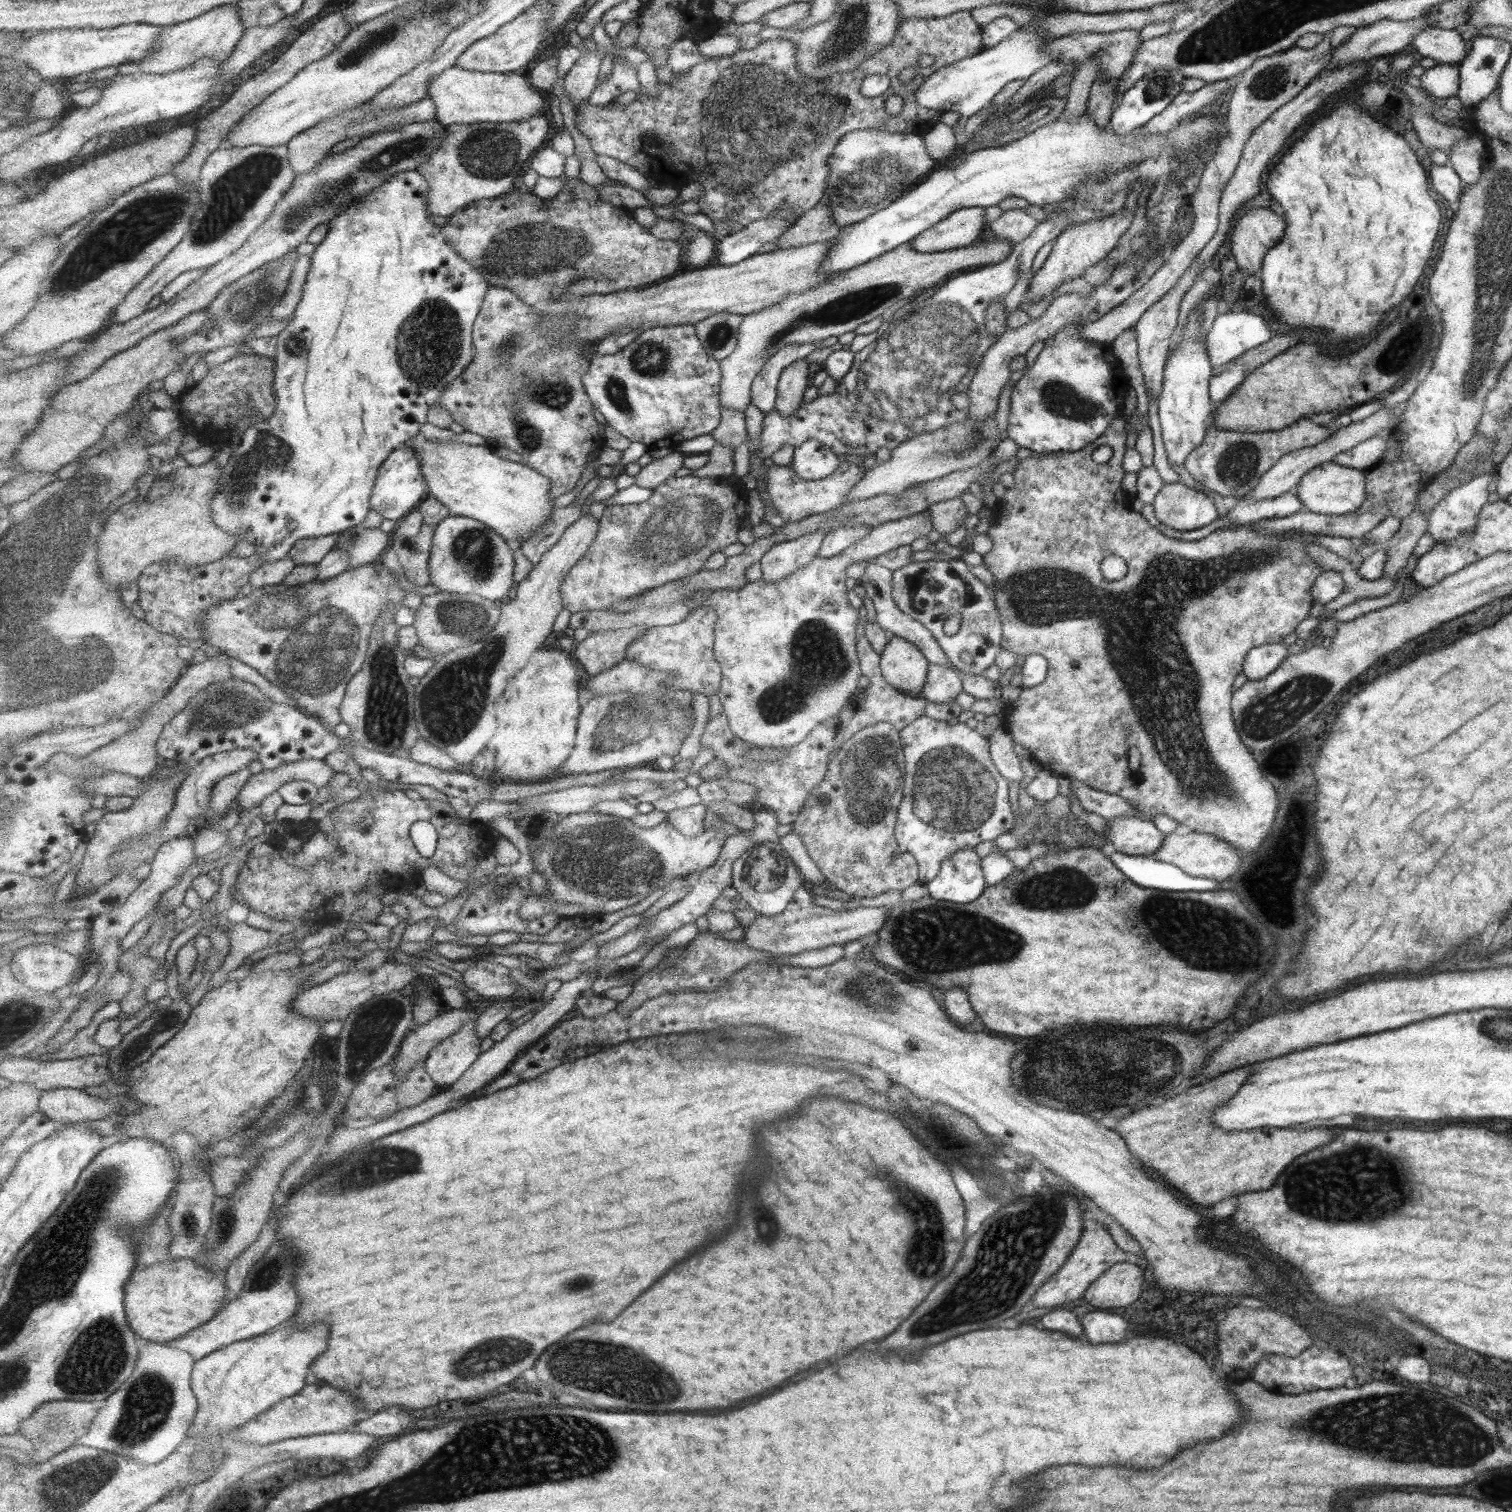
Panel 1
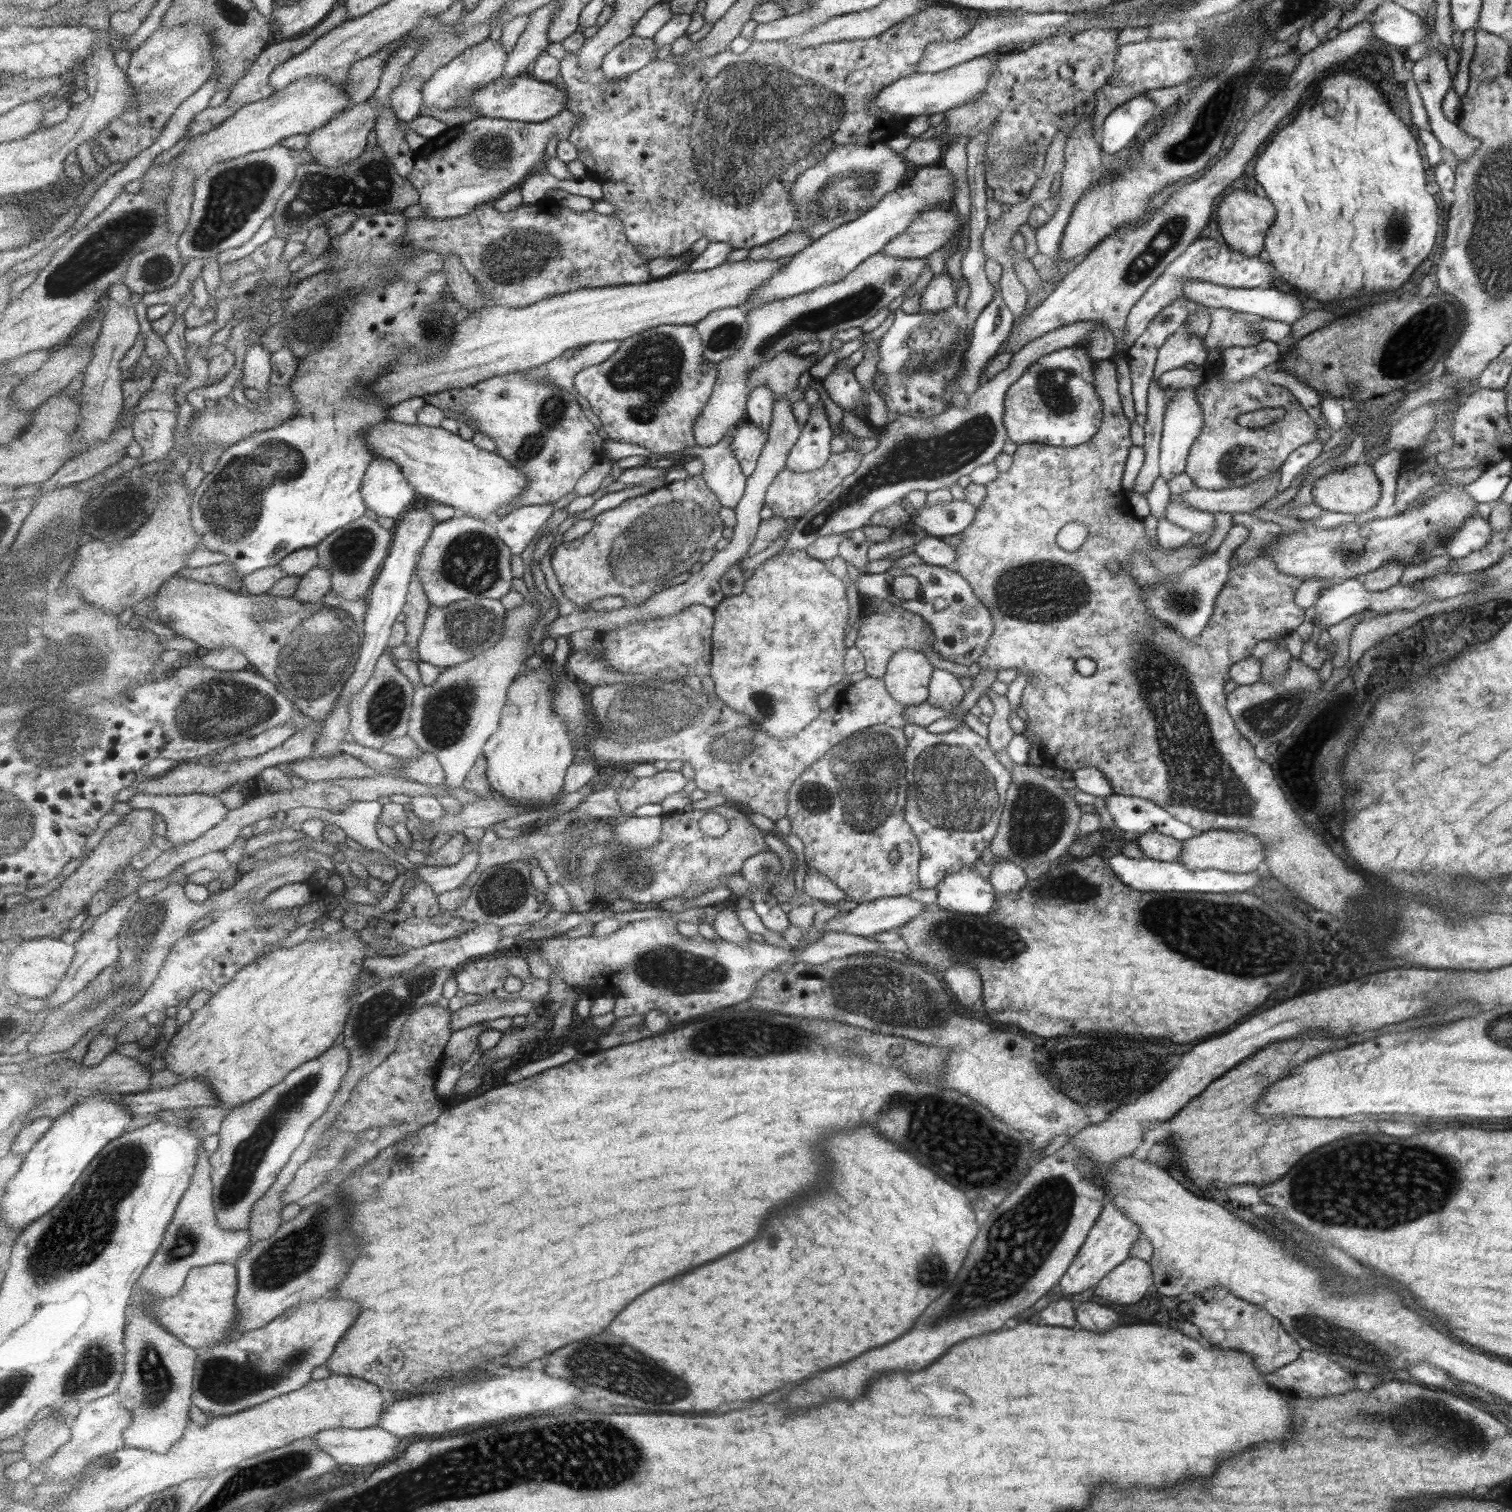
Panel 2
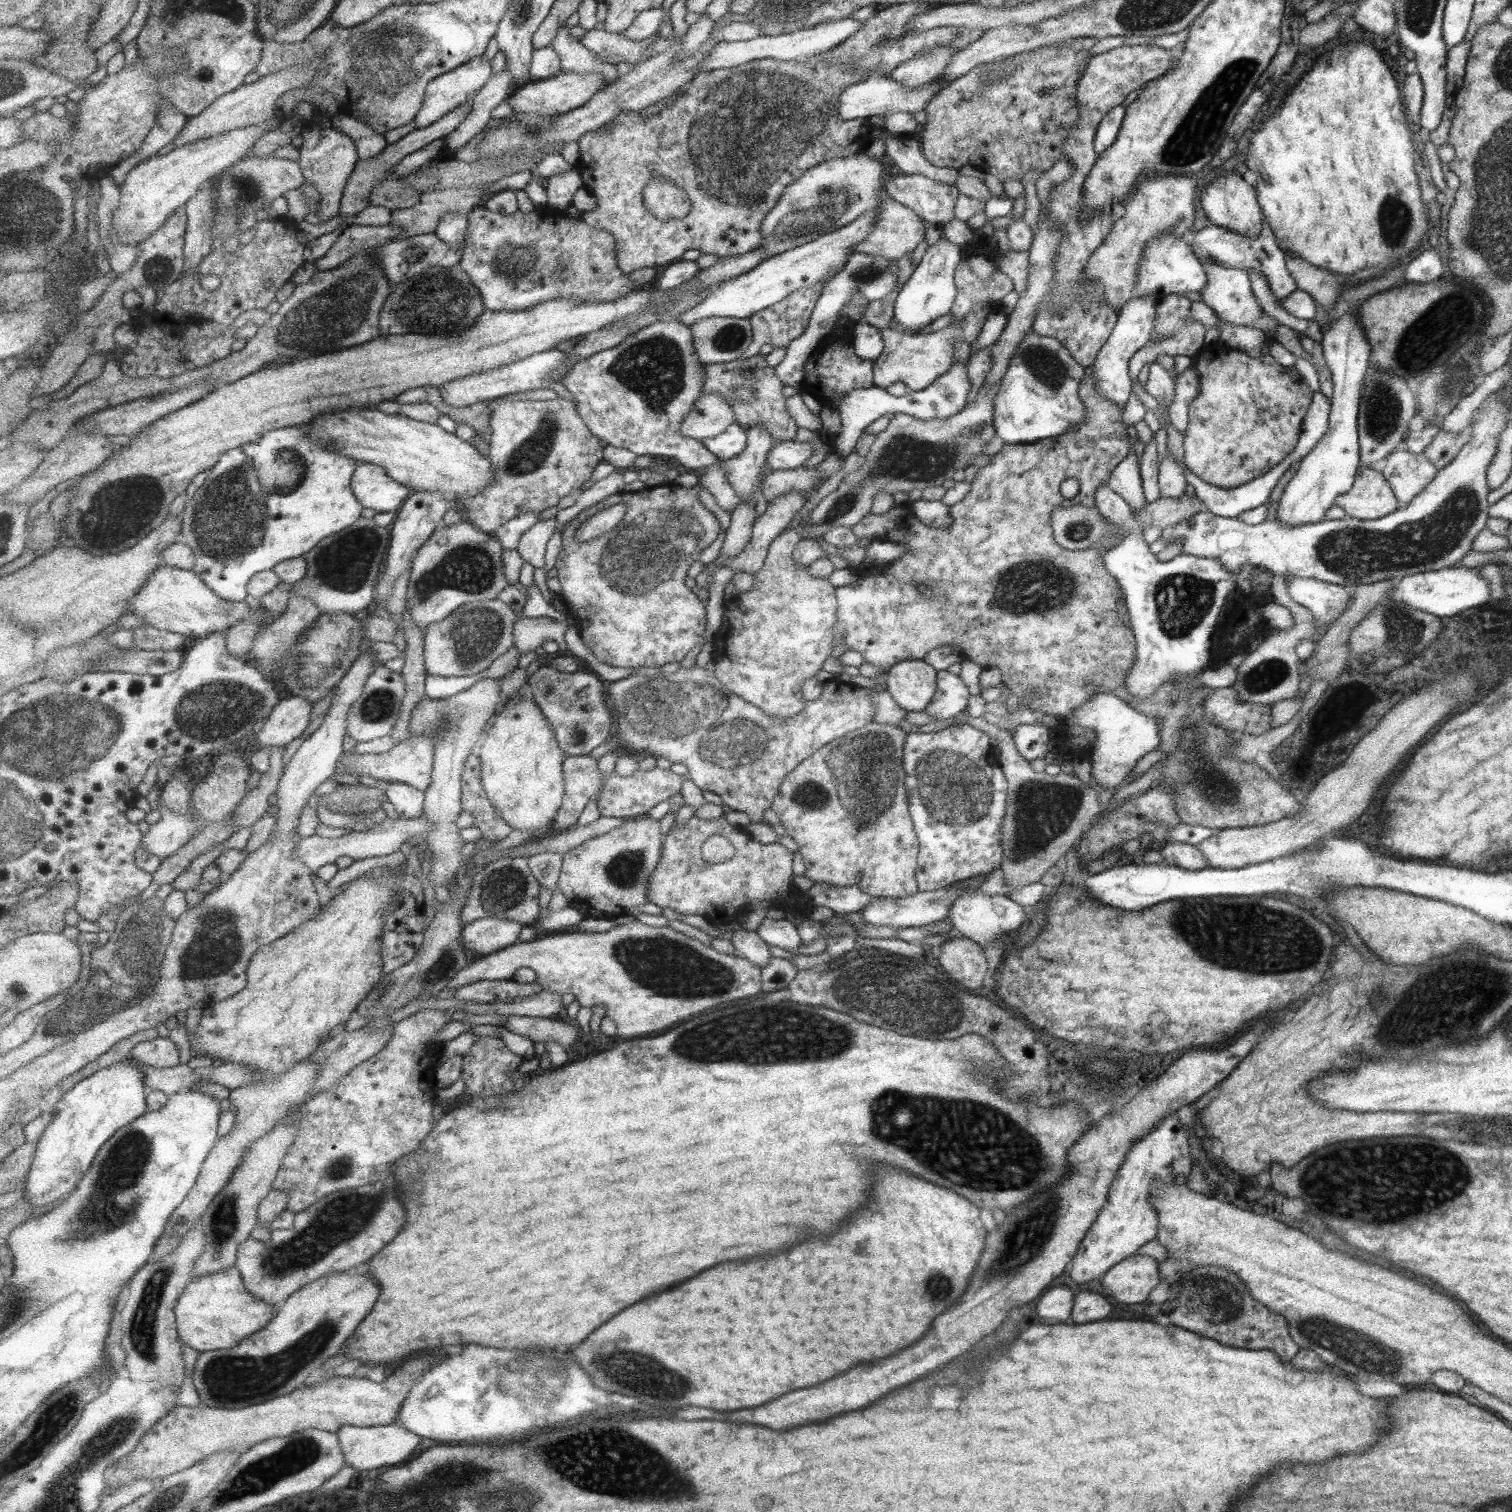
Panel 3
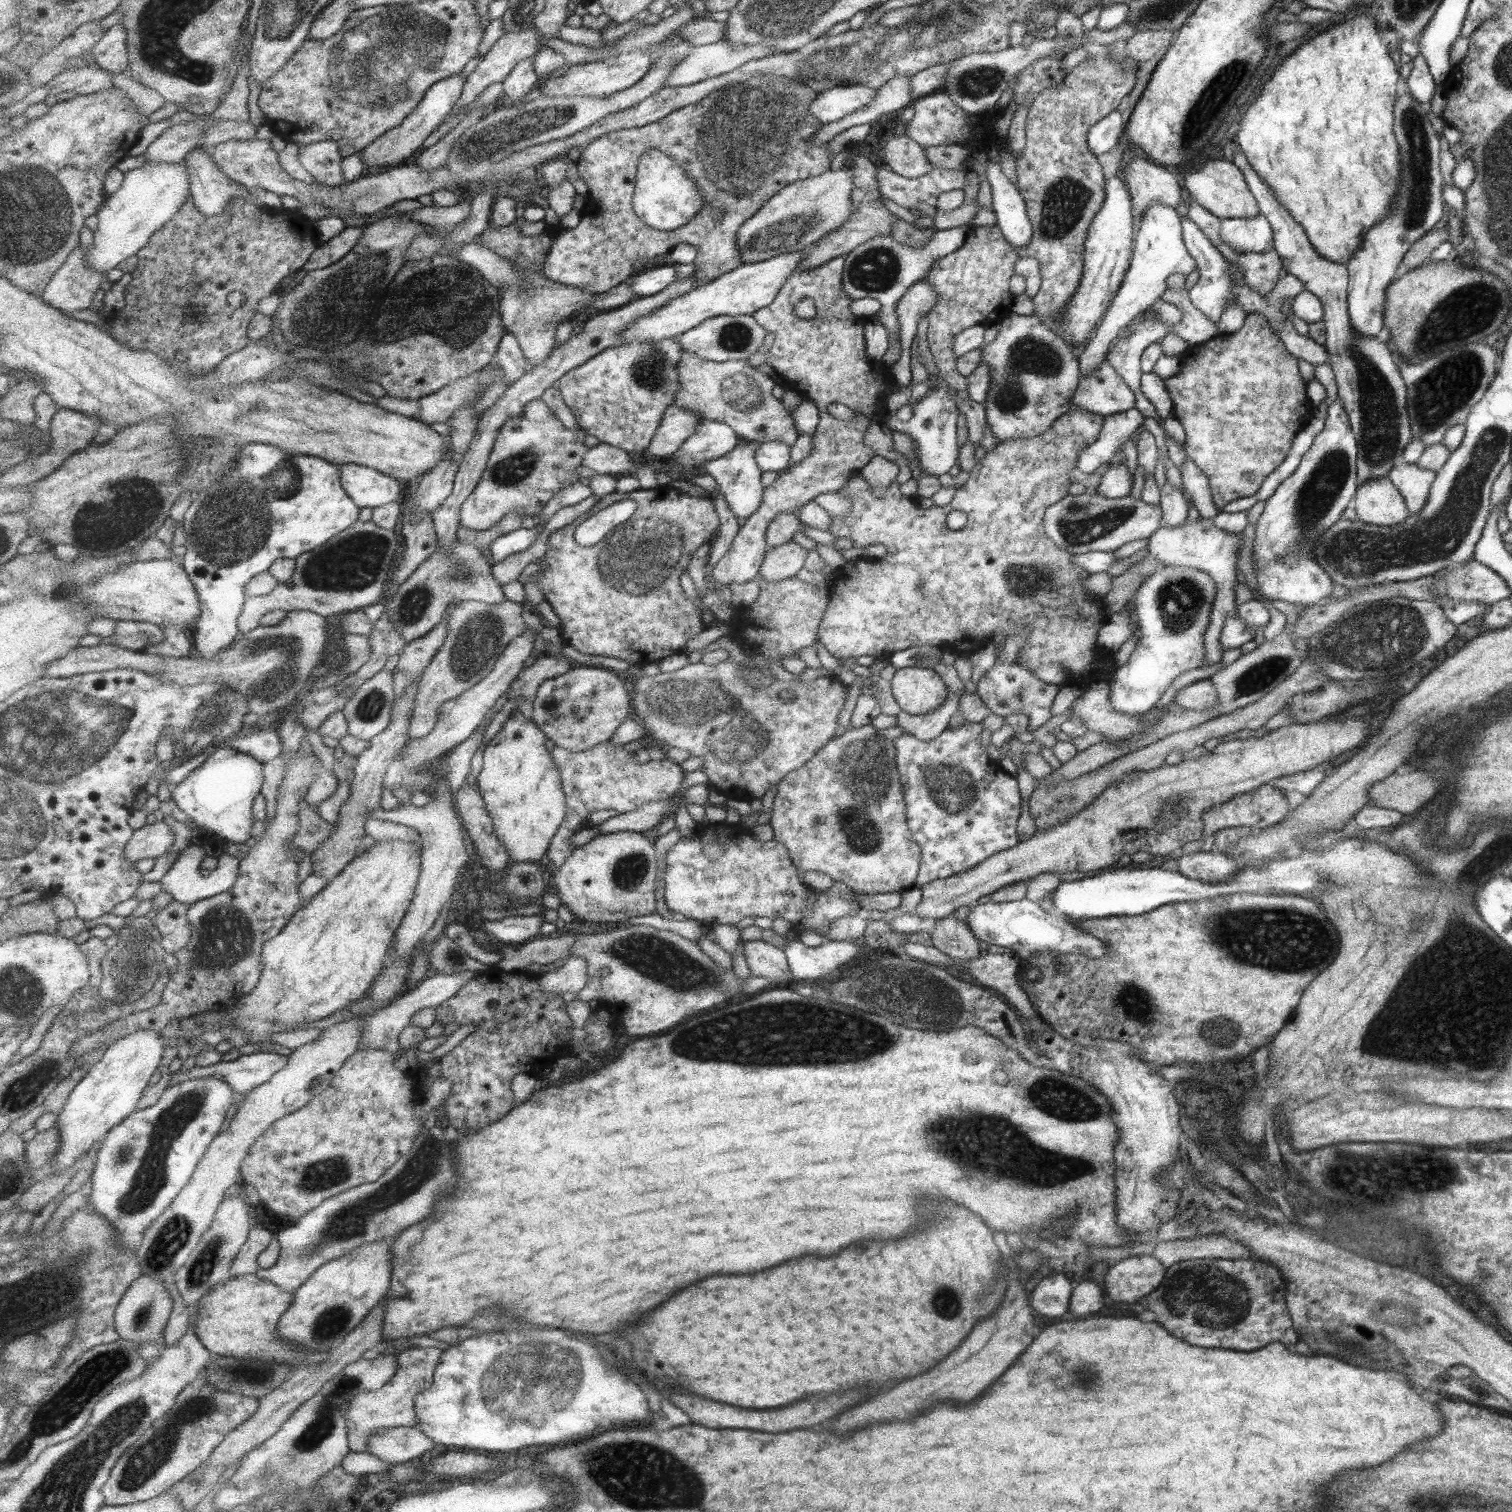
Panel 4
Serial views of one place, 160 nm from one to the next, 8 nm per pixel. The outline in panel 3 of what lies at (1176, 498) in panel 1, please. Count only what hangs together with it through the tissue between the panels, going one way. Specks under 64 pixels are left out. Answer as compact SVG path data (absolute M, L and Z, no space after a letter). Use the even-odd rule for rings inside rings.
M1487 400L1481 408L1478 420L1471 427L1470 441L1458 452L1458 455L1443 469L1439 469L1434 479L1427 483L1402 509L1398 508L1389 515L1375 520L1357 520L1344 516L1339 520L1323 520L1317 523L1302 524L1298 527L1285 526L1273 519L1259 524L1245 524L1242 520L1217 516L1207 510L1200 510L1187 520L1166 526L1159 536L1165 544L1182 540L1181 553L1210 558L1219 561L1233 576L1236 576L1242 564L1261 566L1273 576L1307 577L1329 583L1331 586L1356 587L1385 579L1401 579L1402 576L1434 571L1451 567L1473 547L1473 540L1482 530L1487 516L1485 471L1495 453L1496 437L1505 428L1506 413L1509 408L1500 401Z

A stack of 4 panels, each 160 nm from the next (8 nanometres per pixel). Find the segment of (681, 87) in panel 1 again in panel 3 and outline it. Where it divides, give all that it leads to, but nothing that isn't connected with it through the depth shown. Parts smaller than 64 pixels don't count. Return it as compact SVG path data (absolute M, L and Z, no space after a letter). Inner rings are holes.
M917 1L877 9L871 18L863 21L860 30L827 53L801 62L765 58L741 66L701 72L686 87L686 91L661 108L658 115L642 117L635 111L621 111L608 129L591 131L578 140L580 160L587 167L581 172L585 178L583 188L597 198L597 208L581 214L581 219L615 236L619 264L628 275L642 268L666 267L681 260L687 250L699 250L702 254L725 258L759 249L764 241L763 221L778 204L787 186L816 164L863 152L873 139L871 130L875 120L863 117L843 120L838 113L841 92L868 76L851 72L842 64L825 62L825 57L839 54L839 57L845 55L851 61L861 59L884 40L892 40L909 31L907 21L930 8L929 3ZM564 26L552 47L559 54L564 73L599 73L604 76L604 84L613 84L621 76L616 64L605 64L597 60L597 55L571 34L571 28ZM658 176L674 180L690 196L691 211L687 216L662 221L647 209L645 187Z

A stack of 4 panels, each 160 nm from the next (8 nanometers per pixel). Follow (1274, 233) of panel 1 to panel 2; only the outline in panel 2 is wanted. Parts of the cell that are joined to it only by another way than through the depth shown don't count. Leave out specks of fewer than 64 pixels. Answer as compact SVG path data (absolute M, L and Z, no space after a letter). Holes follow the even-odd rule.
M1235 189L1225 193L1216 202L1217 226L1223 243L1243 256L1256 256L1265 247L1266 232L1274 223L1277 209L1265 198L1258 198L1253 192Z

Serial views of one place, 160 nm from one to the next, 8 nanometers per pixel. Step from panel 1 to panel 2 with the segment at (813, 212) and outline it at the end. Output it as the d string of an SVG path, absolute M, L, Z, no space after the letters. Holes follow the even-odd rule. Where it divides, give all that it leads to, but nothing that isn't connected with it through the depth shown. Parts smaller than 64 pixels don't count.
M787 231L785 235L778 239L771 240L770 243L751 249L745 259L750 261L777 260L778 258L791 257L797 252L801 252L812 243L809 233L805 231Z

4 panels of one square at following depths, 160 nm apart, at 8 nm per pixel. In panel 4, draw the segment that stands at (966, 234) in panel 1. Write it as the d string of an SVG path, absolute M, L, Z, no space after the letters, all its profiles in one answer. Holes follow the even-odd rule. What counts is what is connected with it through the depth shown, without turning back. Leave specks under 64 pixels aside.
M856 151L846 163L847 168L852 172L854 180L854 188L850 192L851 197L851 215L846 223L833 232L824 236L821 240L811 245L810 251L802 258L799 271L809 270L810 268L825 264L828 260L837 258L837 256L845 257L848 252L854 250L860 244L866 243L868 240L874 239L876 236L890 234L889 226L893 222L892 214L883 206L881 202L881 189L878 187L878 180L875 180L875 166ZM879 200L879 204L877 204Z

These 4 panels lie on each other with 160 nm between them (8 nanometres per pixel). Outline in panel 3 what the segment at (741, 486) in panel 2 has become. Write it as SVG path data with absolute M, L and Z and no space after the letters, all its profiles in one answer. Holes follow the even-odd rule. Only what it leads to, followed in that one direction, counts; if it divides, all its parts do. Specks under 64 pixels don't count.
M721 466L707 468L699 482L716 499L723 511L732 513L744 501Z

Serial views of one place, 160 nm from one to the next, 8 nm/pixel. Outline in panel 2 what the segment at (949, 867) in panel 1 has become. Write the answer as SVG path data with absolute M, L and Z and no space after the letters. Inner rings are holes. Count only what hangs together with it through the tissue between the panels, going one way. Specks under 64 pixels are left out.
M974 867L955 871L953 874L941 880L934 889L937 892L934 906L943 910L961 913L964 918L984 915L986 912L994 911L994 898L996 894L993 892L991 885L989 885L989 881L981 878Z

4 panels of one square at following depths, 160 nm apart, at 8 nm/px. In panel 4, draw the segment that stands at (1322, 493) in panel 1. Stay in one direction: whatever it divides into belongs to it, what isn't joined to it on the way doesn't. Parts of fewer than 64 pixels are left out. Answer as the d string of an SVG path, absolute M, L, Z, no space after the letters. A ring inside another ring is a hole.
M1386 476L1361 484L1353 497L1355 514L1365 524L1398 525L1409 515L1401 493Z

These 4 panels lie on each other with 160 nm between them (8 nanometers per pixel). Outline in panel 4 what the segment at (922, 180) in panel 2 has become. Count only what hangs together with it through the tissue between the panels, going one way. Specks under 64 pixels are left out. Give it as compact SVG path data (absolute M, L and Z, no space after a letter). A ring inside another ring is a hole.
M807 246L786 255L771 257L763 262L738 266L735 270L726 272L723 276L683 296L678 296L663 308L632 322L622 332L622 342L629 344L631 341L658 341L675 338L716 316L741 316L742 314L754 316L758 310L767 308L774 302L775 295L781 290L782 284L791 274L799 270L802 258L810 249L811 246Z

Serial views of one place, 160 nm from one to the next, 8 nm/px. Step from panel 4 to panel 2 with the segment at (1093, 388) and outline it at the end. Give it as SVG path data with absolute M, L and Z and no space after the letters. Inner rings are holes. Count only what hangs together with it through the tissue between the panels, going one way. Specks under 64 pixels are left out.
M1200 237L1199 240L1187 246L1181 255L1177 256L1173 262L1170 262L1164 273L1139 297L1137 303L1131 307L1130 314L1126 316L1127 331L1123 338L1115 340L1114 352L1110 358L1114 360L1117 351L1123 351L1126 354L1128 346L1131 346L1132 340L1137 338L1145 328L1148 322L1166 306L1170 305L1176 298L1182 296L1182 286L1188 280L1202 280L1203 282L1212 282L1219 286L1231 288L1251 288L1251 287L1271 287L1274 286L1276 276L1270 266L1270 262L1263 263L1256 256L1243 256L1240 252L1235 252L1226 246L1222 241L1205 239Z

